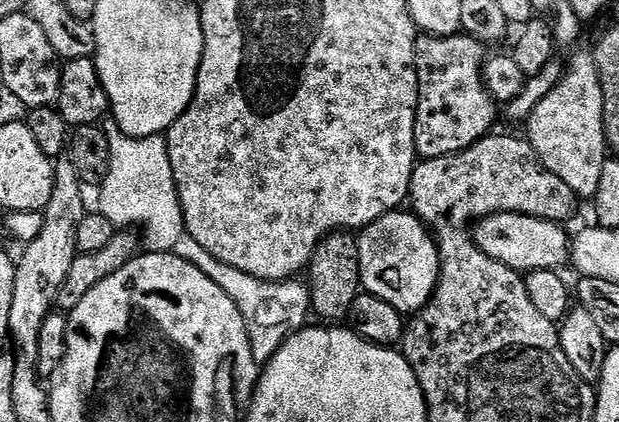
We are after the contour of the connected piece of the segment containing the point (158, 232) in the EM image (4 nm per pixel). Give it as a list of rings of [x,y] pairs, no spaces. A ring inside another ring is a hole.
[[[110,123],[105,126],[108,135],[108,147],[112,151],[112,163],[108,175],[100,187],[97,208],[116,227],[133,227],[140,231],[140,241],[149,252],[172,253],[180,237],[187,234],[184,215],[178,198],[176,179],[172,175],[172,159],[168,159],[168,147],[165,136],[129,137],[120,131],[120,127]]]

